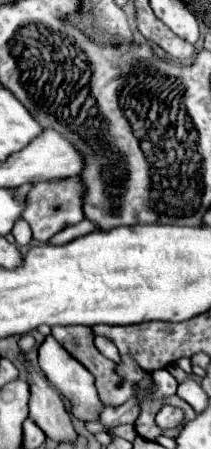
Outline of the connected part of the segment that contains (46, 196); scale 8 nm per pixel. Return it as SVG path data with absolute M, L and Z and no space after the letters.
M66 178L66 180L58 180L56 184L52 184L52 182L34 184L34 188L28 194L28 200L30 200L30 204L26 206L26 212L22 214L22 218L30 224L32 236L38 242L48 242L54 234L58 234L66 226L72 226L72 224L78 224L84 220L84 212L82 212L84 184L80 178L78 180Z

